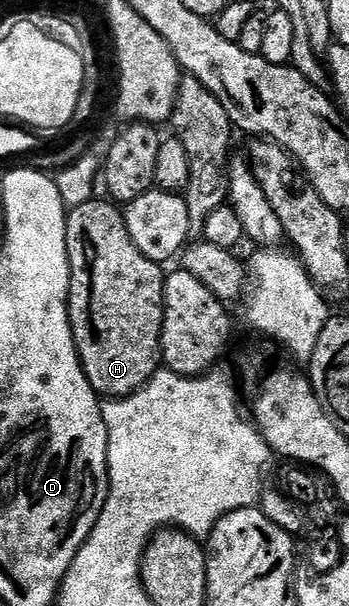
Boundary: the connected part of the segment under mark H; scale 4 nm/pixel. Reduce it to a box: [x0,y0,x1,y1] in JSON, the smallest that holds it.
[66,198,166,400]

